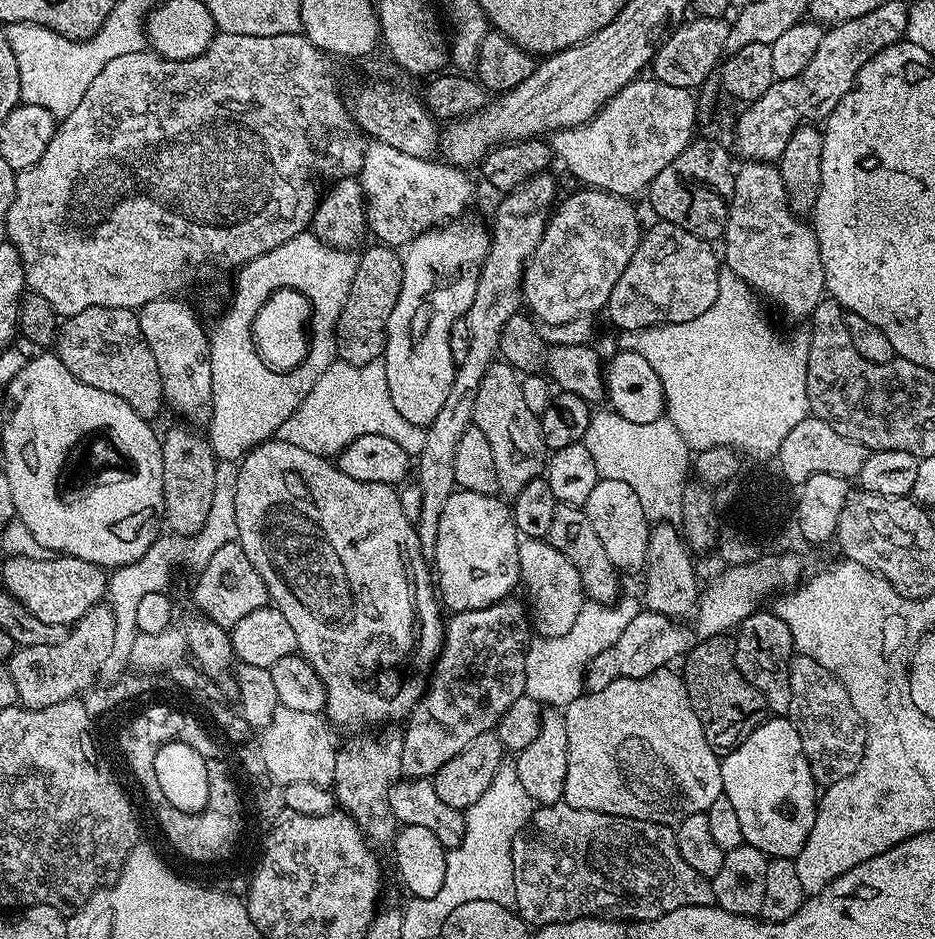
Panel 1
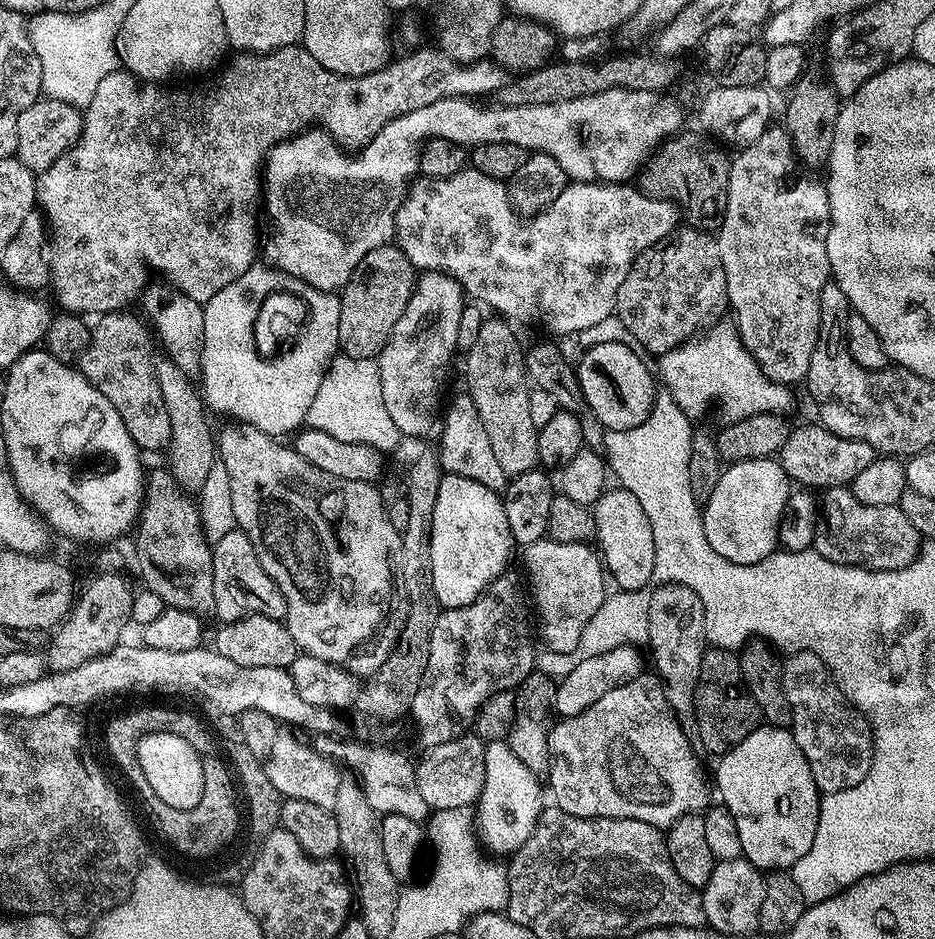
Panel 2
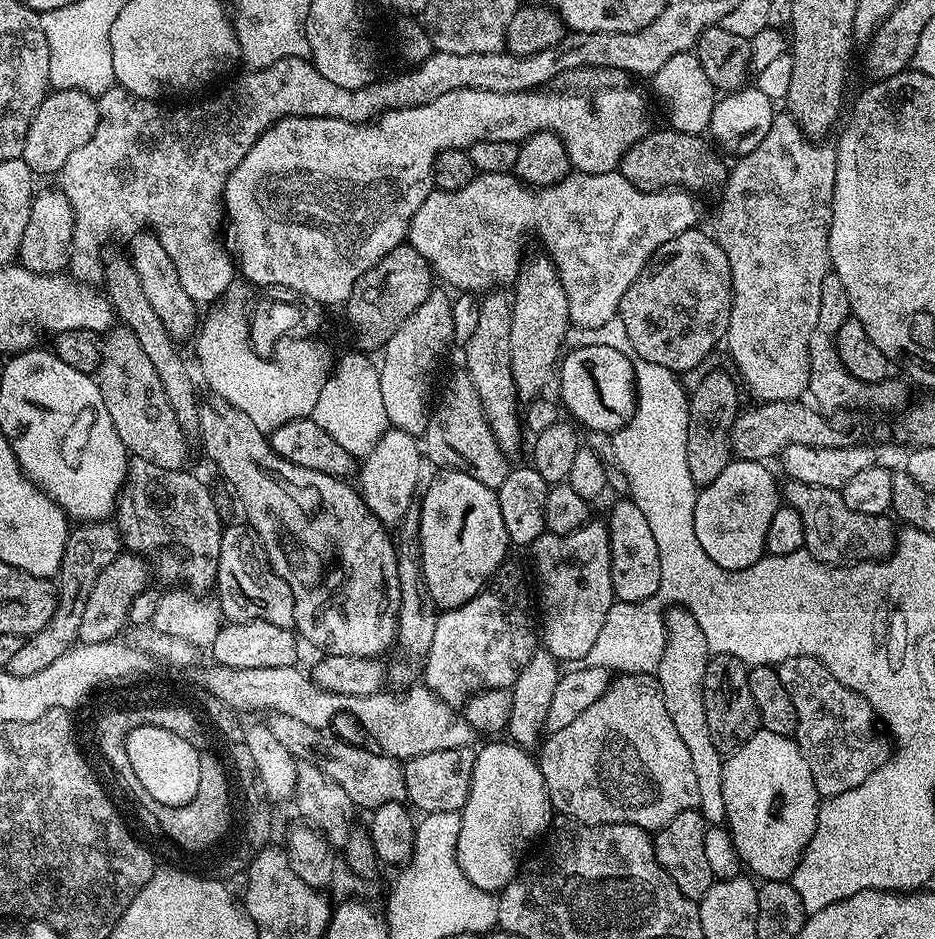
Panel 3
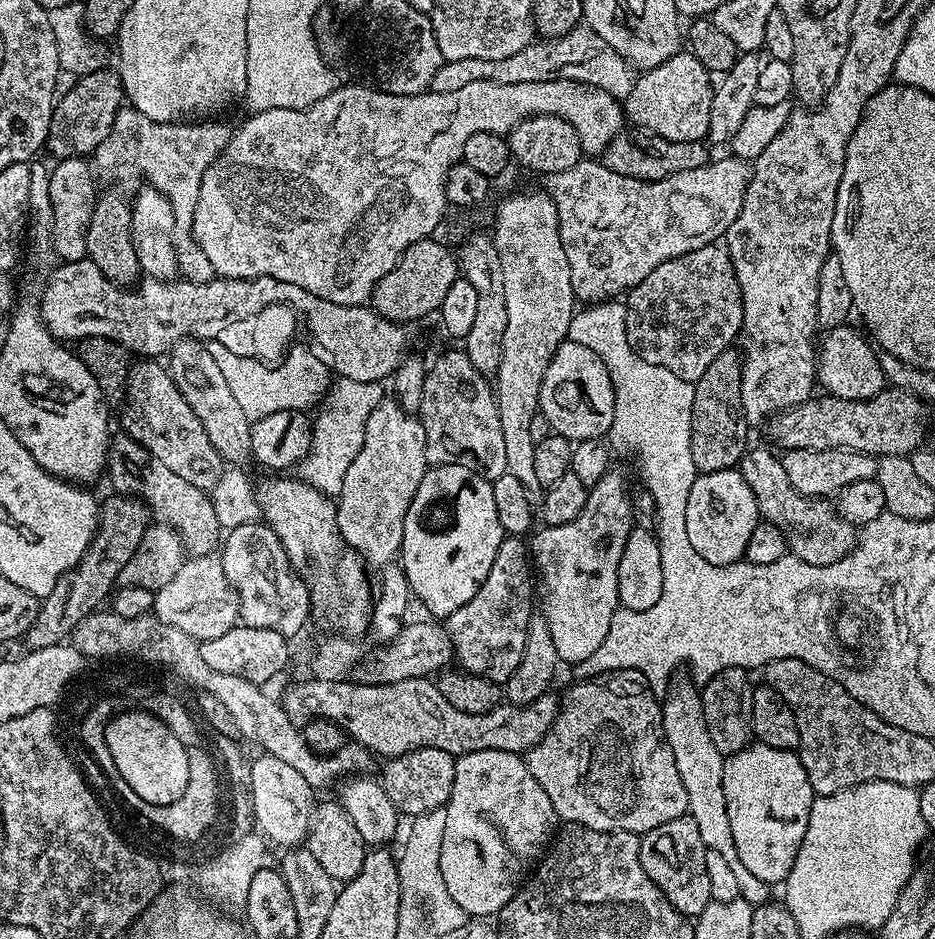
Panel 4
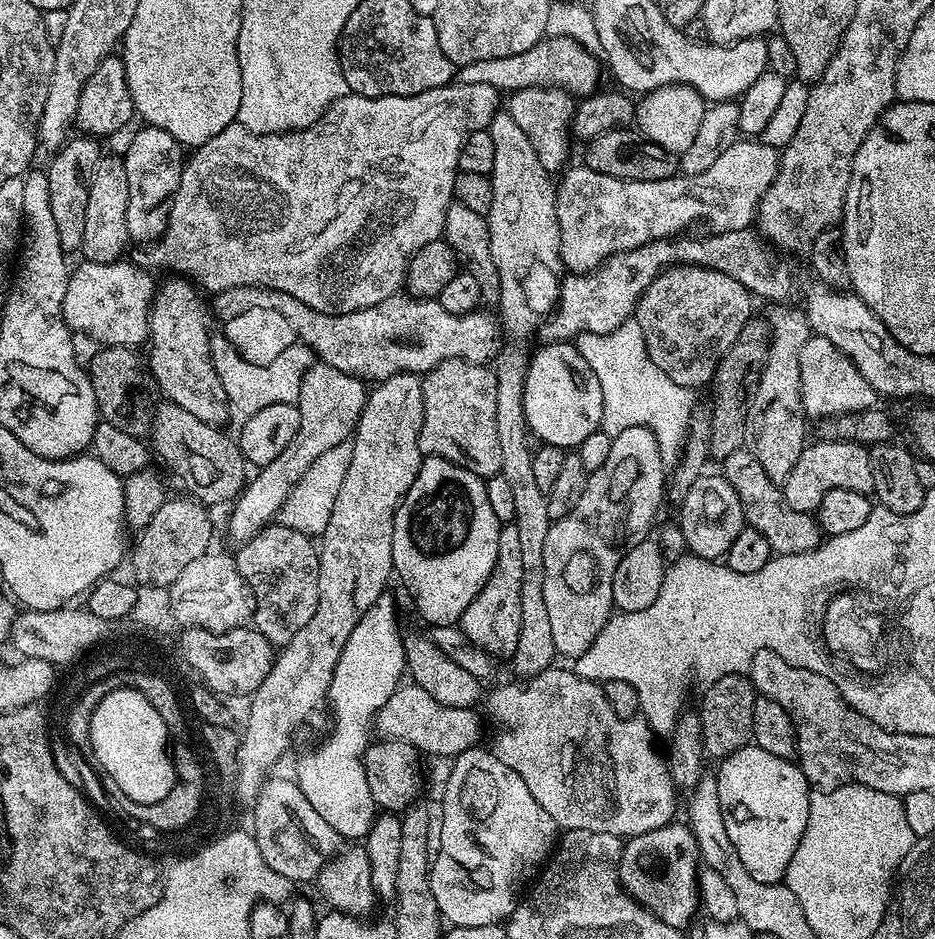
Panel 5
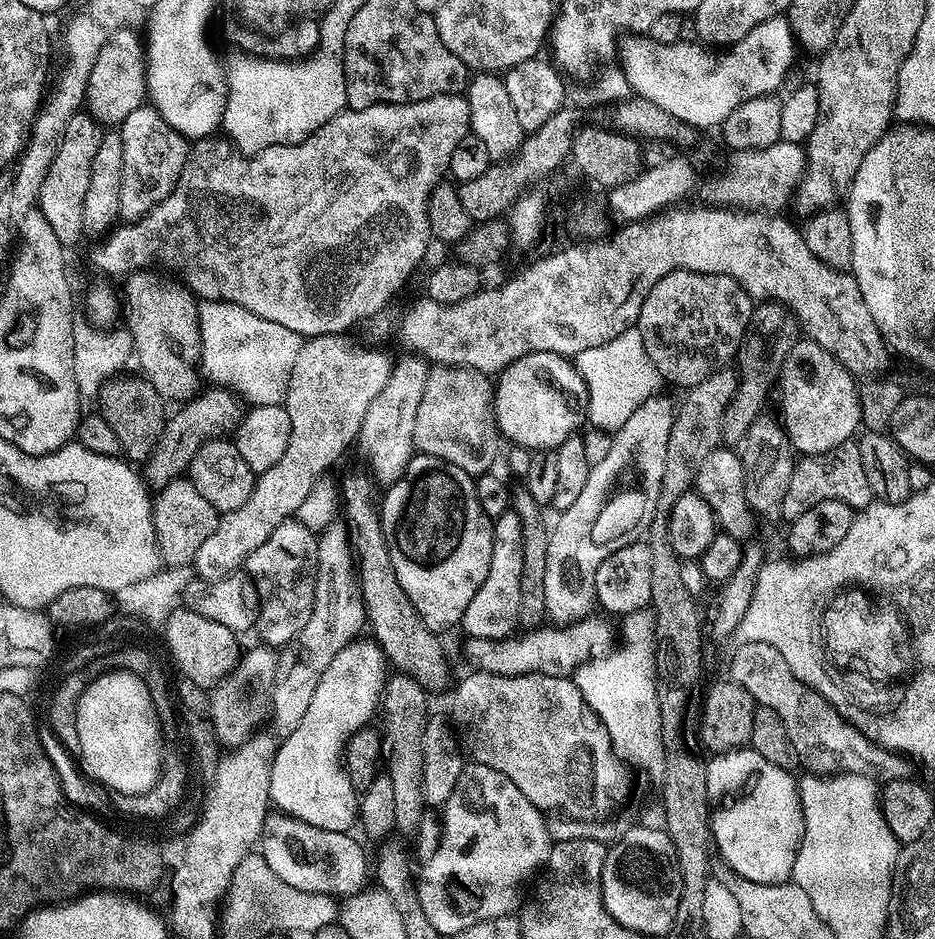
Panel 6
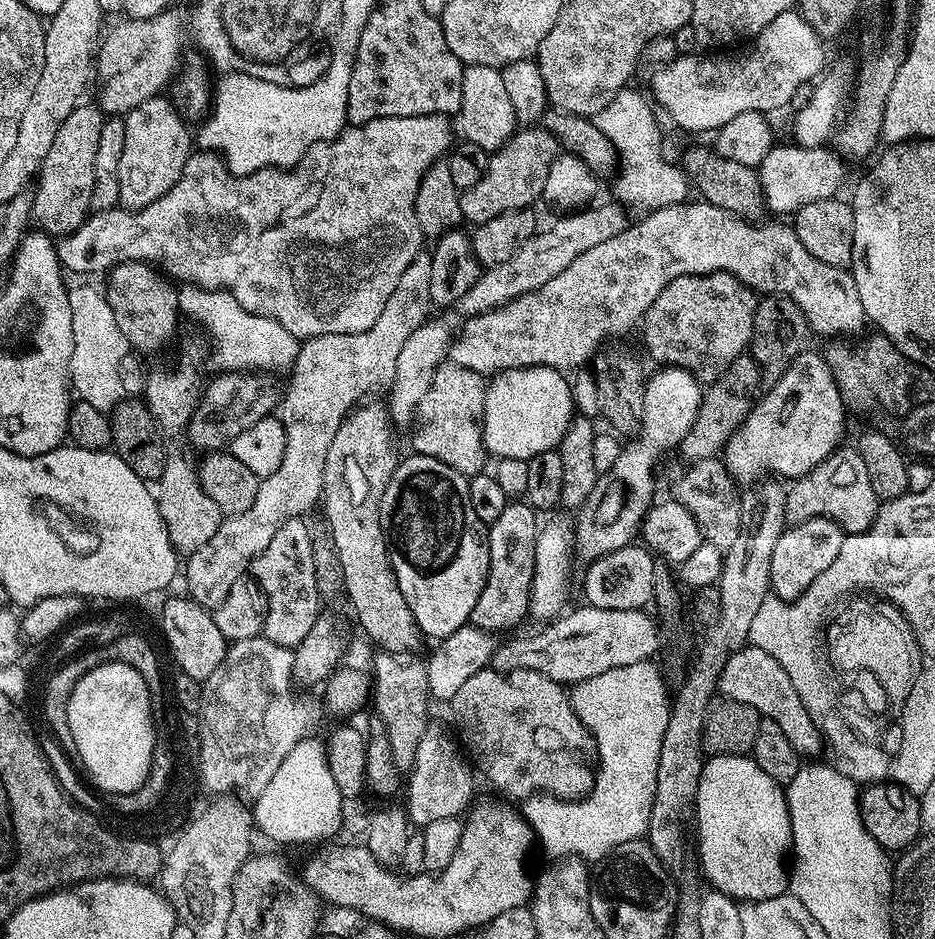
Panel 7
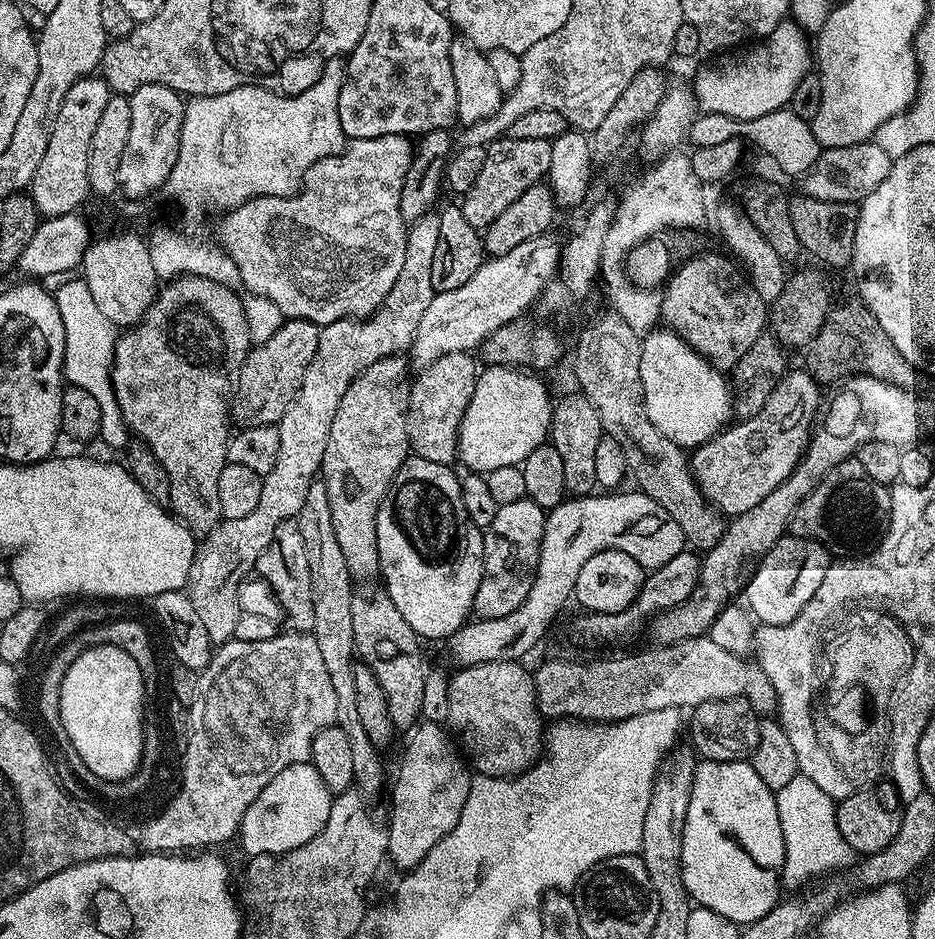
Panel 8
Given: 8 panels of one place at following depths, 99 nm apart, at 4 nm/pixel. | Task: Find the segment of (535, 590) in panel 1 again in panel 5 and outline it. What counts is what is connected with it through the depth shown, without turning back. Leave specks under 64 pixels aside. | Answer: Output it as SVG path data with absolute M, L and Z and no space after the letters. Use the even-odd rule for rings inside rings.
M630 426L622 434L612 437L610 455L598 470L589 472L586 490L578 498L578 506L566 514L566 518L553 520L550 534L546 534L546 546L542 553L544 585L542 594L546 598L546 610L554 633L554 646L561 657L575 658L586 654L598 638L602 626L606 626L609 616L613 615L612 583L618 562L635 544L649 539L652 523L660 503L666 500L666 466L660 457L658 442L649 428Z

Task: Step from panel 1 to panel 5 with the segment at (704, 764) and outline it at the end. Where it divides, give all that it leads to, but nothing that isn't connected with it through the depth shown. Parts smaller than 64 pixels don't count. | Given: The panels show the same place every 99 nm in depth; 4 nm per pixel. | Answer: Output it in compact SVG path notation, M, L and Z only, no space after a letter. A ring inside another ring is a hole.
M550 667L521 684L504 704L508 725L490 744L490 751L526 782L538 806L554 818L557 829L594 830L631 838L673 823L678 787L671 778L665 753L656 749L657 741L647 720L639 715L623 720L604 697L603 687L595 680L582 678L571 667Z

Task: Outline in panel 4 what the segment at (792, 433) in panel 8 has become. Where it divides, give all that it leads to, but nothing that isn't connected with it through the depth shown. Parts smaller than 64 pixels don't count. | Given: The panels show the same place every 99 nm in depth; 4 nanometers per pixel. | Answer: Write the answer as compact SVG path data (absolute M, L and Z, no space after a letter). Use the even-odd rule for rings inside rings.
M848 327L830 328L823 333L824 341L822 336L816 353L816 379L829 396L847 400L874 398L886 387L880 356L862 332L860 334Z

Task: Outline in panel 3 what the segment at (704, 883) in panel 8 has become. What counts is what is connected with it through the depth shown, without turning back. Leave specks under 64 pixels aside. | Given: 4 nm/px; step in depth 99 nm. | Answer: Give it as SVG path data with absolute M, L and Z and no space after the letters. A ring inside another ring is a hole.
M763 730L754 733L738 751L725 759L722 798L726 806L726 827L740 855L741 865L753 877L760 876L761 881L791 878L806 846L810 846L810 838L814 838L822 803L810 766L795 739Z

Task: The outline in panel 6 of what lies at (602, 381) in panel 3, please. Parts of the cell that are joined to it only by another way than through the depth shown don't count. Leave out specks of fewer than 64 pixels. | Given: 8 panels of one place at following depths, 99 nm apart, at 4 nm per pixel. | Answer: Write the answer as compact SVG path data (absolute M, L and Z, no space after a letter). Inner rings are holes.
M531 352L518 358L509 368L505 368L503 372L499 373L494 384L494 391L496 394L496 426L500 429L501 437L505 441L513 440L514 443L528 448L527 450L554 450L562 442L566 442L566 438L577 435L581 431L580 423L583 425L588 415L588 387L586 382L580 371L576 369L575 363L569 357L559 356L557 352Z

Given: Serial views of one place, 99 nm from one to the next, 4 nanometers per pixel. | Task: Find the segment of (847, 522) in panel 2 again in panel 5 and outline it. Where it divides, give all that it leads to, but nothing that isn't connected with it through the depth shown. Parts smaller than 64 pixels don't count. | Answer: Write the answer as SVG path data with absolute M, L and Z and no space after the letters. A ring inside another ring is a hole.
M742 446L734 454L723 457L722 475L733 487L738 496L738 502L744 511L744 523L749 528L758 530L766 542L770 542L773 553L777 556L789 556L790 554L802 554L820 547L822 533L820 525L816 523L815 515L798 510L790 510L786 506L783 491L773 484L772 479L758 466L754 454L747 447Z

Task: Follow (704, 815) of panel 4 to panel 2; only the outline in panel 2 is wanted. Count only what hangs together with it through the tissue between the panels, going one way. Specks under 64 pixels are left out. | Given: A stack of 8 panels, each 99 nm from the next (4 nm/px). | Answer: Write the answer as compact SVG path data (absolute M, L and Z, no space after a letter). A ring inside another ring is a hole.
M668 582L648 600L646 640L652 643L652 660L656 663L655 675L664 683L664 693L676 717L685 726L695 725L696 684L700 681L700 667L706 651L704 635L704 611L702 602L694 590L683 584Z

